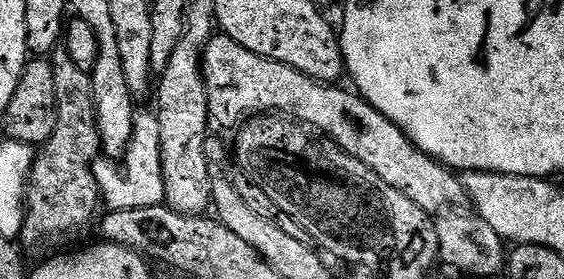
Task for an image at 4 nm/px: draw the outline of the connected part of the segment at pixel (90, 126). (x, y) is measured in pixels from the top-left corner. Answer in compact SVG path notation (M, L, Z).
M65 48L56 49L49 61L53 68L53 88L57 92L57 128L53 128L50 140L43 143L27 180L23 231L18 237L24 251L39 250L46 242L55 242L66 234L85 229L94 220L95 213L97 218L101 207L94 165L101 157L103 145L97 128L91 76L69 60Z

